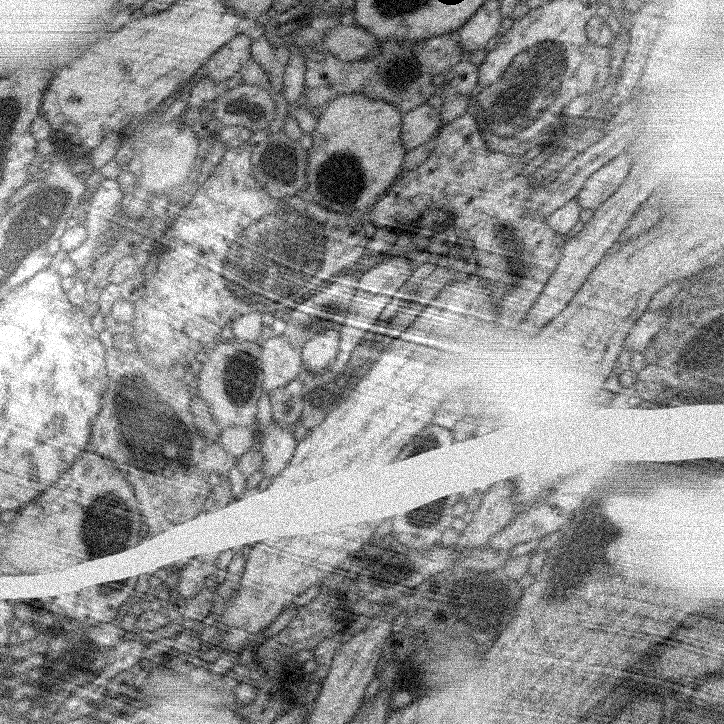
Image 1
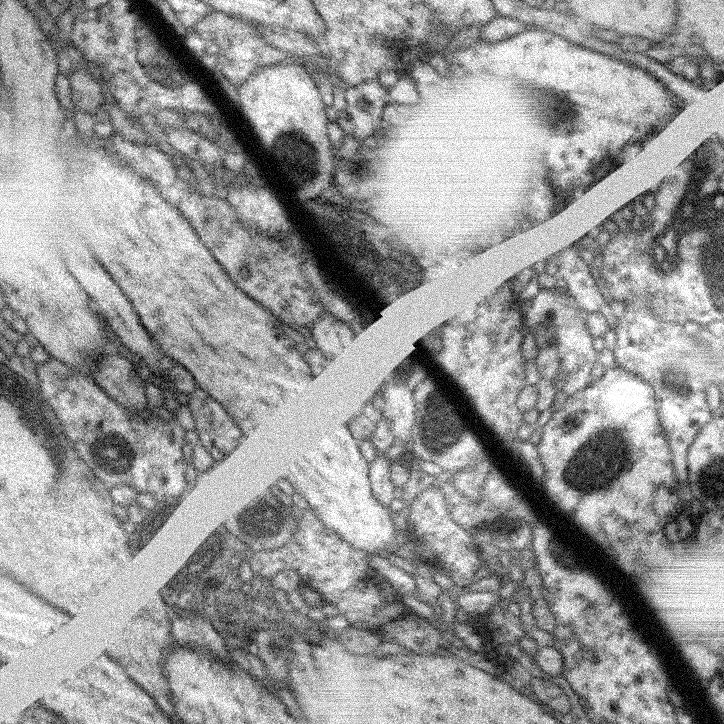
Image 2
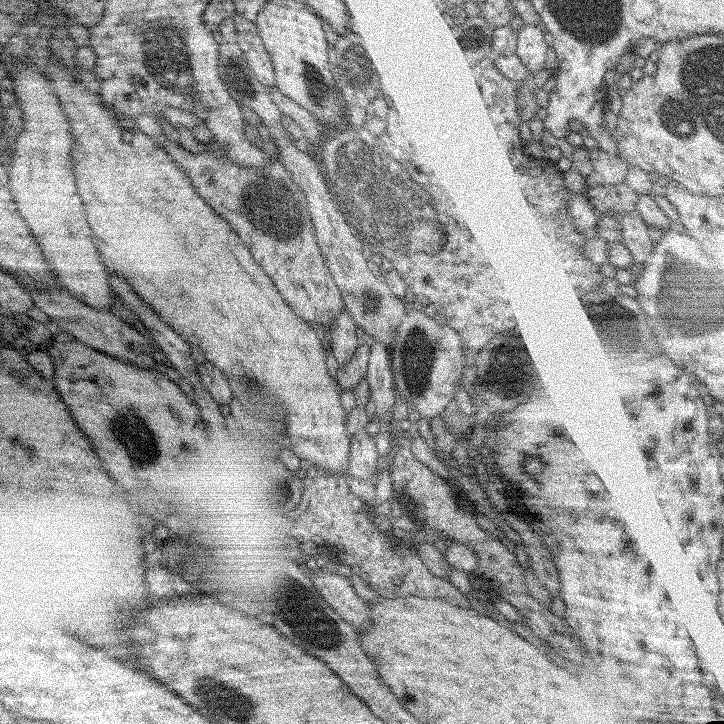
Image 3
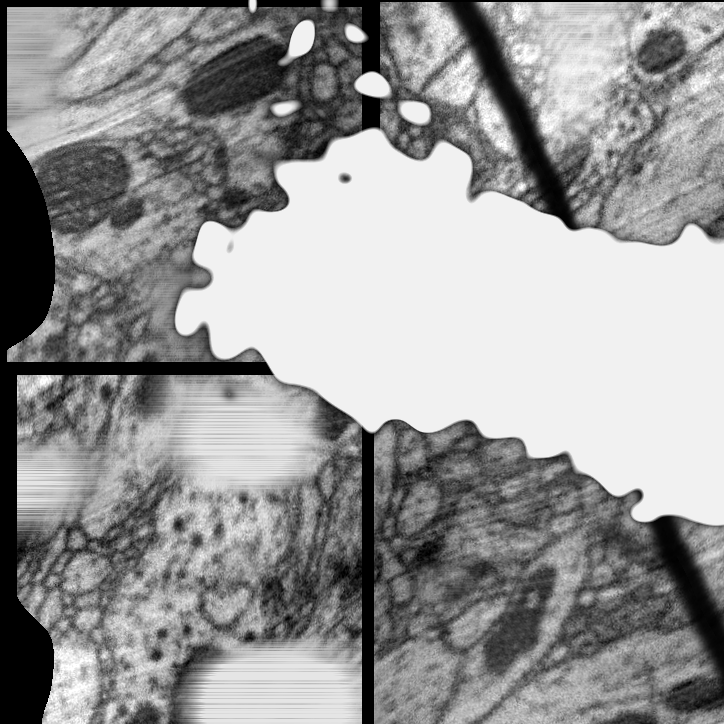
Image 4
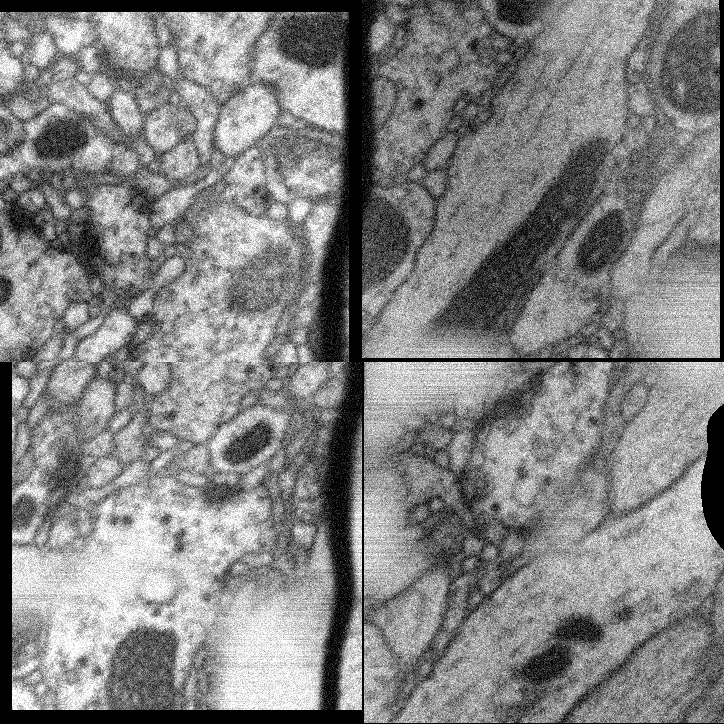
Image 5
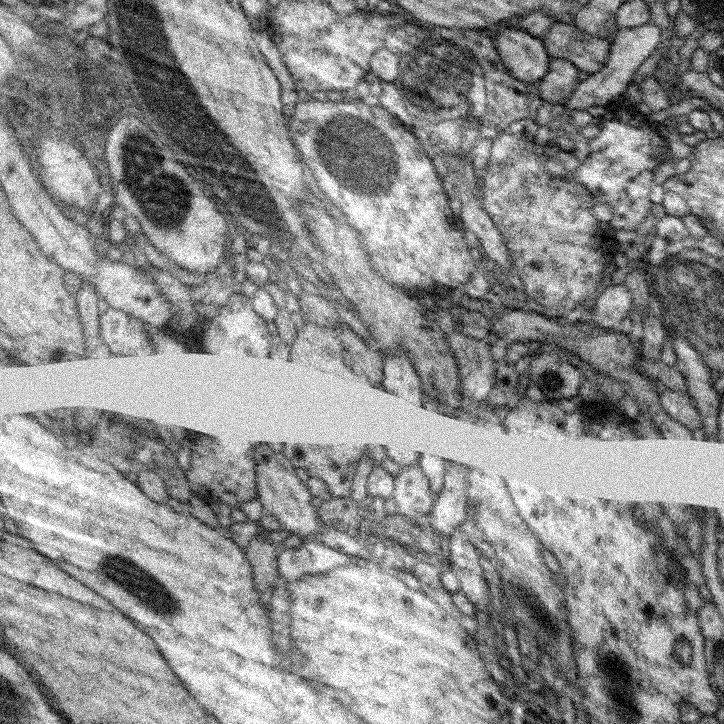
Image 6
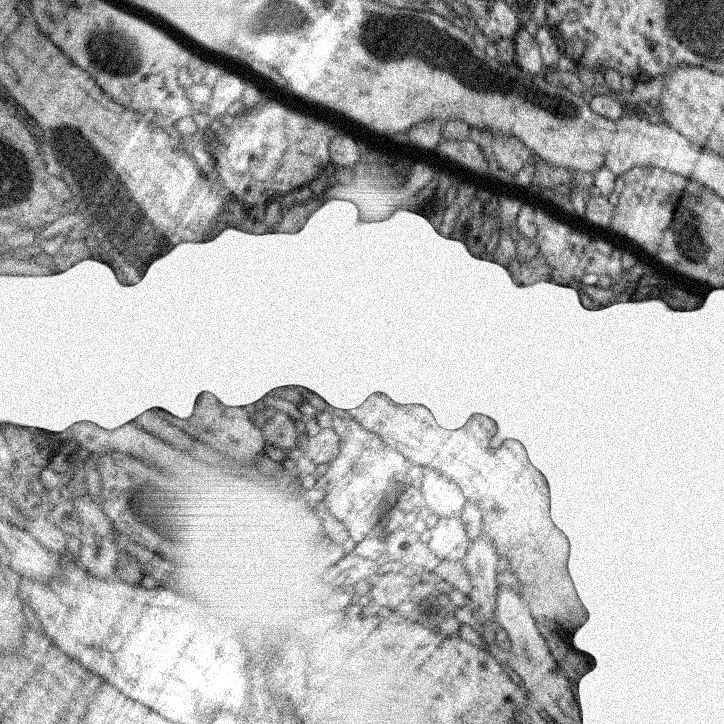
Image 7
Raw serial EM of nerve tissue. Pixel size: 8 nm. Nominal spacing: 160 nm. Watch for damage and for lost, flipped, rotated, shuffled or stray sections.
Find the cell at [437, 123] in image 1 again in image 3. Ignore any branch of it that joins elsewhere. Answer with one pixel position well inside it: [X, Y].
[248, 38]

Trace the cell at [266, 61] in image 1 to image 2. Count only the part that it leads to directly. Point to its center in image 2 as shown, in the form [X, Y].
[363, 103]

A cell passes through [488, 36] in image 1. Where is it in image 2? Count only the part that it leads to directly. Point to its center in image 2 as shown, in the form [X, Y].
[190, 11]

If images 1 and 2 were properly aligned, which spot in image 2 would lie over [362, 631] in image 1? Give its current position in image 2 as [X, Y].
[281, 585]

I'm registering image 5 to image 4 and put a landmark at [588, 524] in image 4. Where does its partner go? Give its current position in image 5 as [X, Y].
[455, 493]

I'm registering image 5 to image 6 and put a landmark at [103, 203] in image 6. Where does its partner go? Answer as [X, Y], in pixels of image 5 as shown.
[629, 289]

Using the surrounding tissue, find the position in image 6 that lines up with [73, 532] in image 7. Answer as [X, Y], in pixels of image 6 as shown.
[72, 415]

